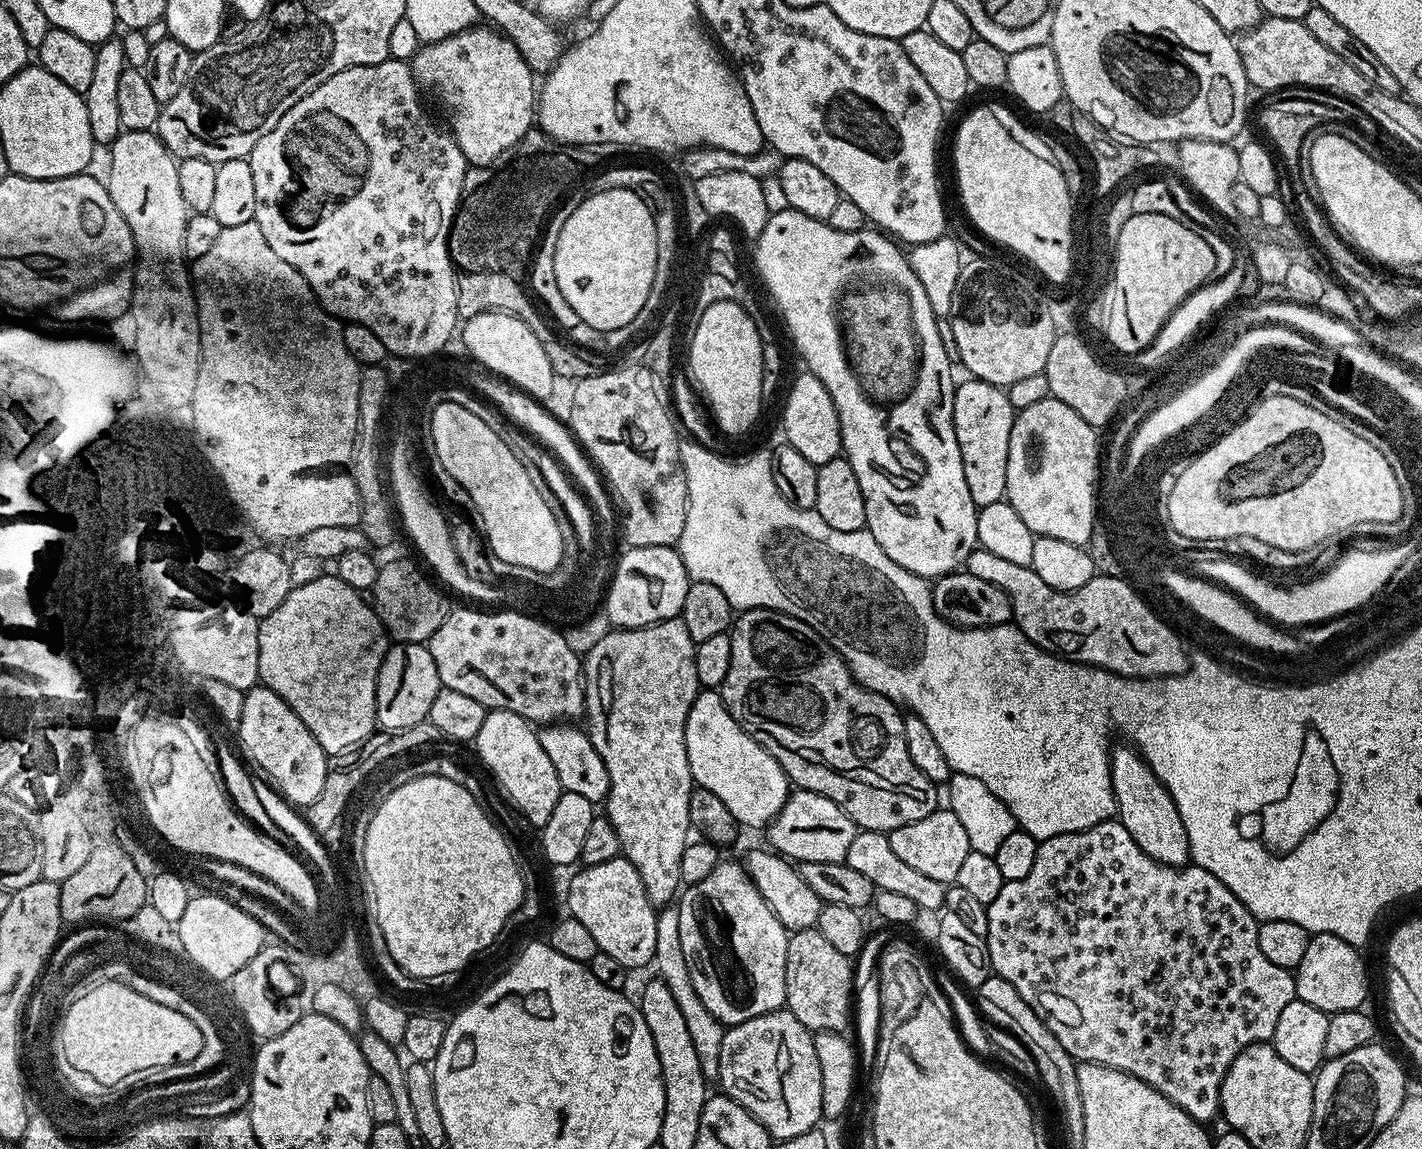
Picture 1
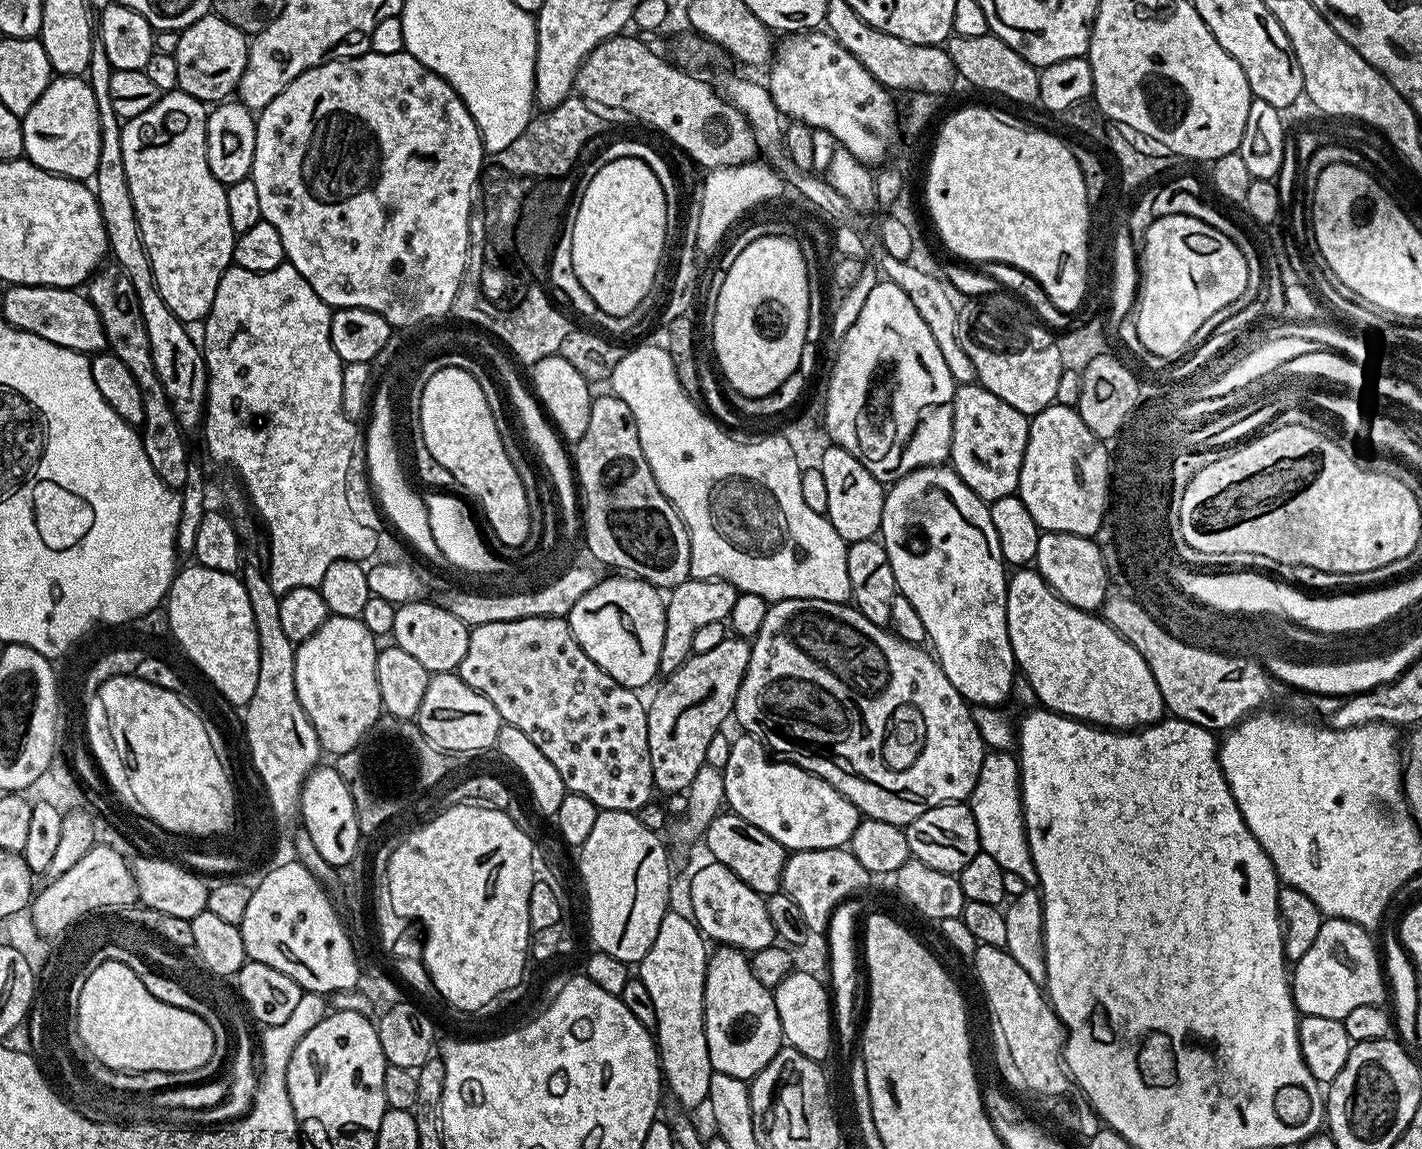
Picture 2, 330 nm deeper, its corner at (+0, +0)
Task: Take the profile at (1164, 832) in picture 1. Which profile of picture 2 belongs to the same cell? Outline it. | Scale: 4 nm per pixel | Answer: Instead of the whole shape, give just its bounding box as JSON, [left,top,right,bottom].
[1006,567,1165,732]

